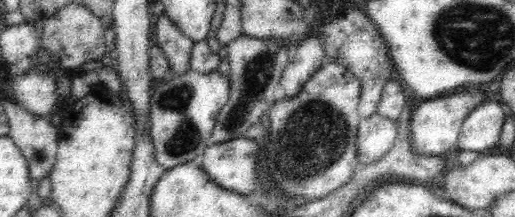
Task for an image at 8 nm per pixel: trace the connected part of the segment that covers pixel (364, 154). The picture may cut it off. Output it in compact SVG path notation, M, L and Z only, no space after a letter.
M374 113L370 117L357 118L358 133L356 153L359 163L372 164L392 149L398 138L397 121Z

